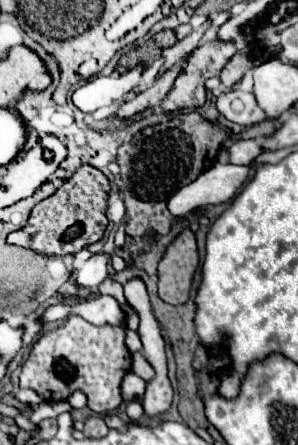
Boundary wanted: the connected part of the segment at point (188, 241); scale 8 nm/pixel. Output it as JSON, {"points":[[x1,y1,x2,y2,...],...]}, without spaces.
{"points":[[185,230,179,234,177,240,169,244,165,256,159,262,161,296,169,302,187,298,197,268,199,268,199,252,195,236,191,234,191,230]]}

